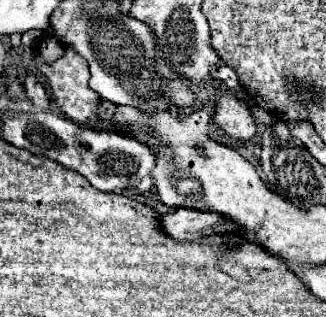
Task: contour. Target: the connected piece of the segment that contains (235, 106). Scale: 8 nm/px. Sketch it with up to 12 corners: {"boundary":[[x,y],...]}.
{"boundary":[[220,90],[214,122],[242,144],[256,136],[250,108]]}

